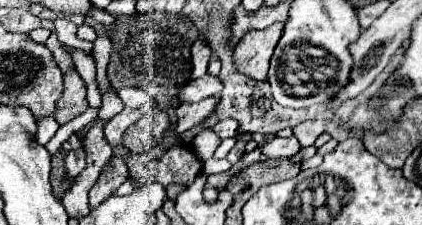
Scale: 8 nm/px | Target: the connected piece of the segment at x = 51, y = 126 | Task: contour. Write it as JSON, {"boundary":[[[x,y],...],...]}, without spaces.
{"boundary":[[[51,117],[51,119],[41,119],[41,121],[37,123],[35,141],[37,141],[39,145],[47,145],[47,141],[55,135],[57,129],[59,129],[59,125],[55,123],[55,117]]]}

